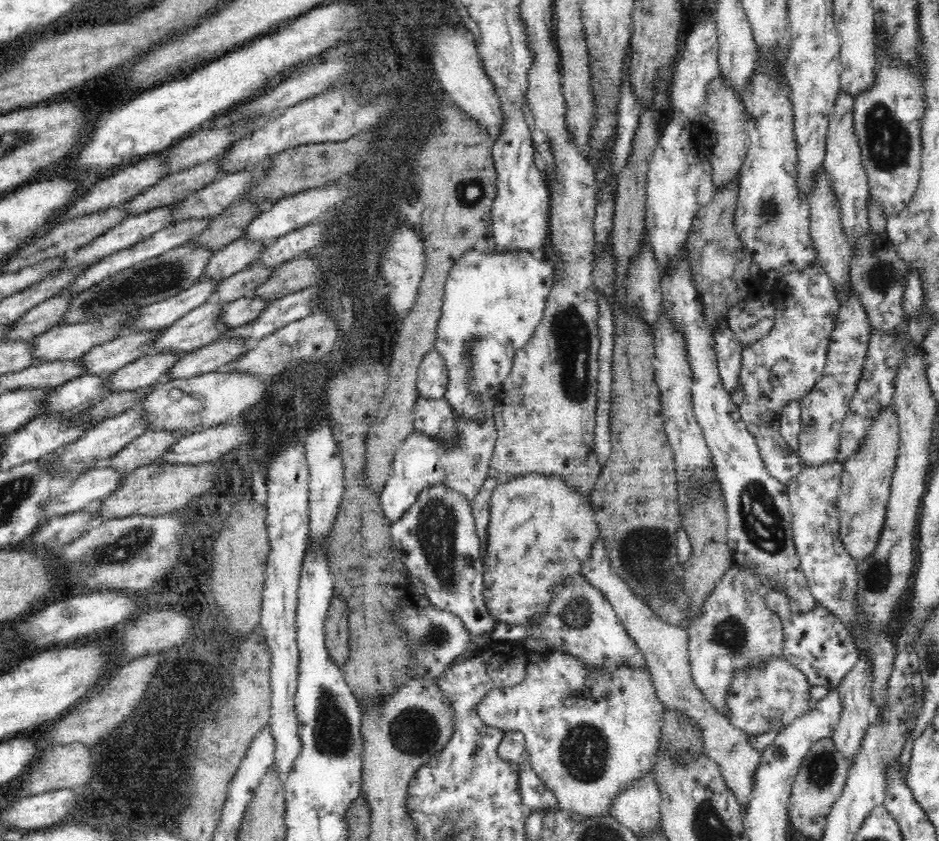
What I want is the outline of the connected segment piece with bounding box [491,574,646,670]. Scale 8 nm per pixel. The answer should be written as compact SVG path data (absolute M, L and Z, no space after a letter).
M582 574L568 578L562 586L562 590L554 590L552 602L542 616L538 625L511 626L506 622L497 622L497 626L491 633L492 641L521 642L526 638L538 638L548 643L552 651L563 651L579 658L589 666L605 666L607 670L616 670L626 664L635 668L642 668L646 664L644 653L631 639L626 628L621 625L616 611L610 601L594 588Z

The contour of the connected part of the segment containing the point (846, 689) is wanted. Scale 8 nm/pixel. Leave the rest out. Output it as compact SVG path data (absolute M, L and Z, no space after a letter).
M866 651L860 653L859 659L850 669L849 673L837 686L839 697L842 699L842 712L838 726L834 729L831 739L835 742L839 751L846 755L849 764L852 764L853 756L860 750L862 739L870 722L868 721L868 708L872 706L872 665Z

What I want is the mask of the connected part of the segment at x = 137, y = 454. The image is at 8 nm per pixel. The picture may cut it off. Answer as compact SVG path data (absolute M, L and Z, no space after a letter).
M148 430L137 436L132 442L125 444L115 455L109 457L105 467L120 472L151 465L161 460L161 456L177 443L181 436L190 432L166 432L164 430Z

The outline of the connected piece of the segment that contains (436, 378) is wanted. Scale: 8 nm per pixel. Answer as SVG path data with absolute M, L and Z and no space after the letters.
M432 349L424 355L420 363L417 384L418 395L429 399L439 399L445 396L448 383L448 367L442 355Z

